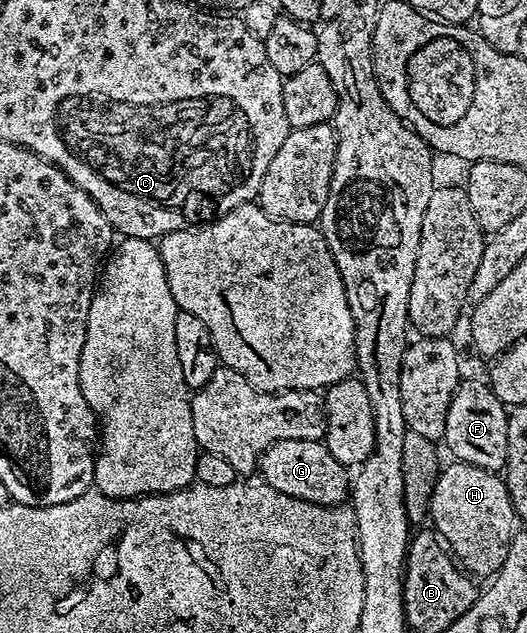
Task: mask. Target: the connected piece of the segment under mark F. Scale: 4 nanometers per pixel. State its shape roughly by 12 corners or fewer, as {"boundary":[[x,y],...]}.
{"boundary":[[463,378],[442,441],[455,460],[505,468],[507,406]]}

